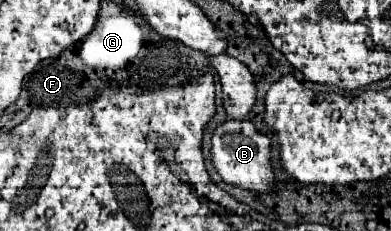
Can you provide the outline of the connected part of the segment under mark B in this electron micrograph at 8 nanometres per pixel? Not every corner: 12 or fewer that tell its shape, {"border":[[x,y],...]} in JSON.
{"border":[[250,119],[212,135],[212,161],[226,183],[270,193],[272,139]]}

